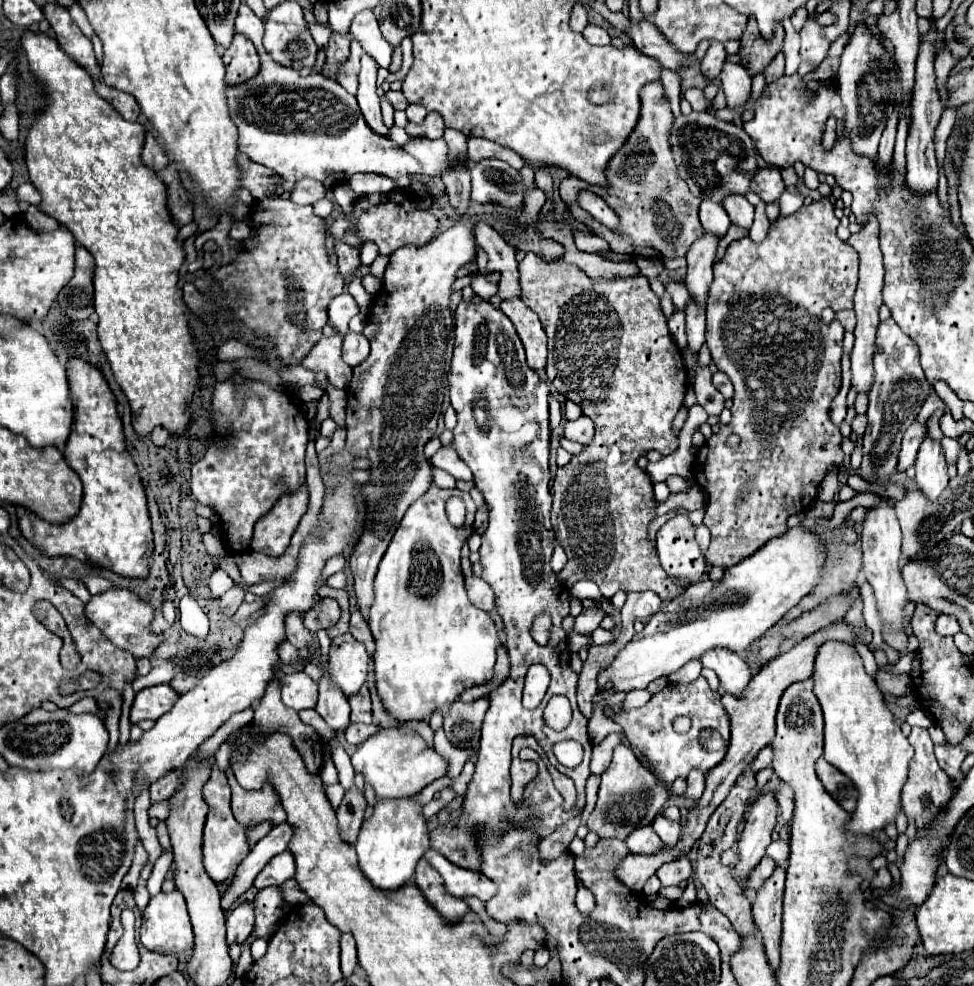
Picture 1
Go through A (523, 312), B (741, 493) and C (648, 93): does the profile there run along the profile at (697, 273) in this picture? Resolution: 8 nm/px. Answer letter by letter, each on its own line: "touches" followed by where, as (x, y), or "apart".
A: apart
B: touches (710, 283)
C: touches (692, 243)

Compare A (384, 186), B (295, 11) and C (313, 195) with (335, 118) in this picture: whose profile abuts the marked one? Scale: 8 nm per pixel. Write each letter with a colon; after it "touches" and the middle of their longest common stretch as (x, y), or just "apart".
A: touches (376, 174)
B: touches (276, 61)
C: touches (315, 179)

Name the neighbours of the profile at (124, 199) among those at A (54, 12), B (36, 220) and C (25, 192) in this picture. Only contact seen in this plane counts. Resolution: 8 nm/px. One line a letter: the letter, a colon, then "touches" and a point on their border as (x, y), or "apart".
A: touches (70, 56)
B: touches (50, 216)
C: touches (36, 190)

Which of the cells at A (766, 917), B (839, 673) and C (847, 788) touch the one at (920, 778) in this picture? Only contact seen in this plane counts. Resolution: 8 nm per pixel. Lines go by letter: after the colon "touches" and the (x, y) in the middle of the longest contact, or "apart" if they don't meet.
A: apart
B: touches (908, 769)
C: apart

